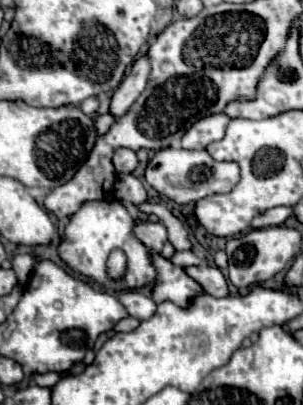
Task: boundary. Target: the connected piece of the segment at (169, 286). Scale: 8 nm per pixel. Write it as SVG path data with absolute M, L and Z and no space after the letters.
M151 255L151 263L157 271L157 279L151 289L151 299L155 303L171 301L187 309L191 307L193 297L203 293L203 287L195 279L191 279L183 267L175 267L161 255Z

